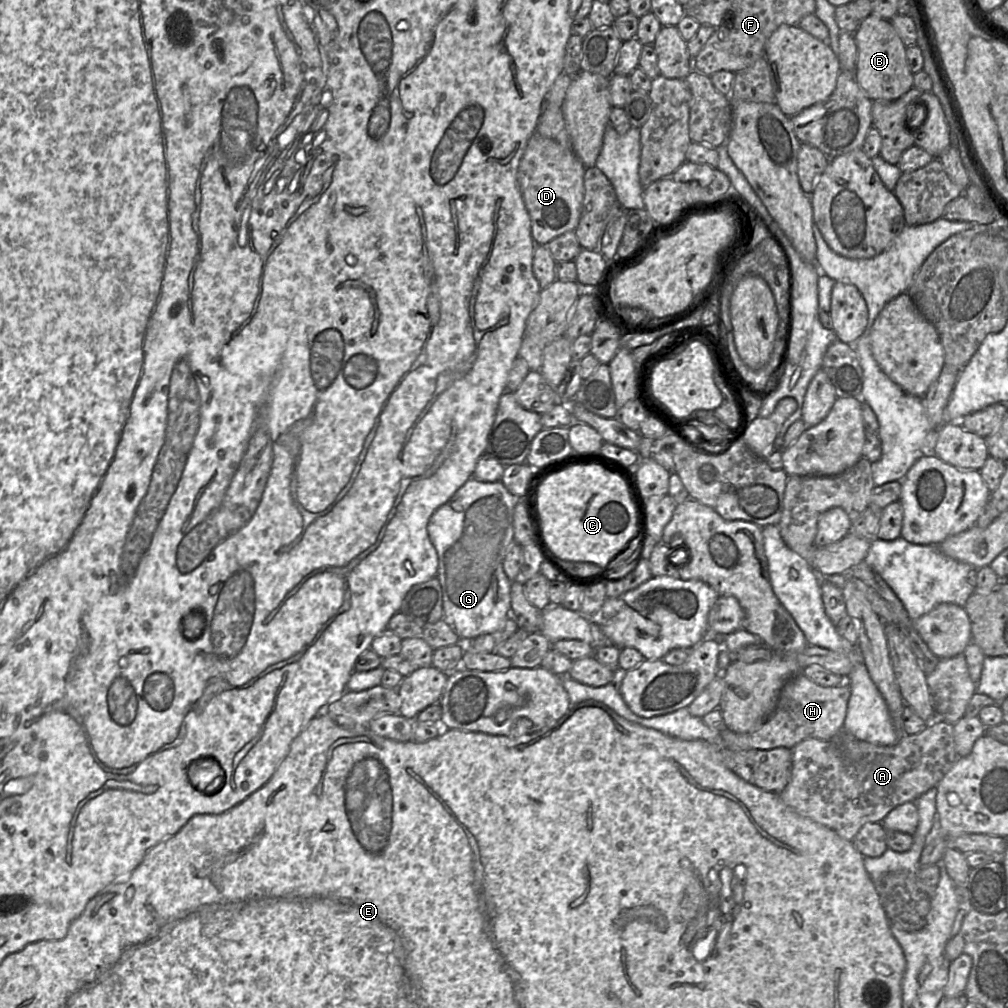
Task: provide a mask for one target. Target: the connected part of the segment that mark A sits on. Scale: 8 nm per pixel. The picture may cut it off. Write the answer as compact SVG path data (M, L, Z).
M933 720L932 722L926 724L924 729L913 735L901 735L898 741L891 746L881 746L872 744L870 742L858 740L853 735L847 733L846 735L837 736L832 740L822 740L822 739L805 739L793 747L792 750L792 770L791 779L785 789L780 795L781 800L794 811L796 811L801 816L809 818L816 823L819 823L825 827L834 830L841 838L852 841L855 835L858 833L860 828L870 822L882 822L887 814L892 811L897 806L908 802L916 801L916 799L923 793L927 792L929 789L936 787L937 783L945 776L945 774L954 766L959 756L955 750L954 735L953 735L954 725L943 720Z

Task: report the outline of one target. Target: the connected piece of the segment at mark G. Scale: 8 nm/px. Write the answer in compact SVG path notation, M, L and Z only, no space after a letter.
M472 477L428 521L428 536L438 555L436 577L442 589L443 619L453 628L460 641L497 631L509 616L512 581L504 572L503 561L513 542L513 513L518 499L501 481L482 482Z

